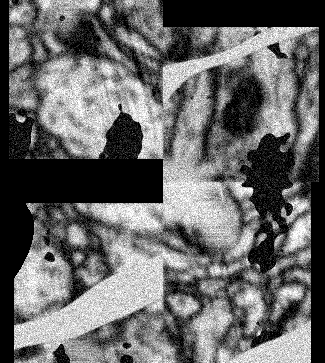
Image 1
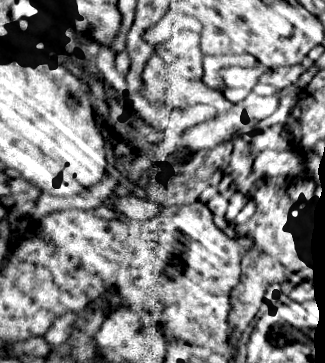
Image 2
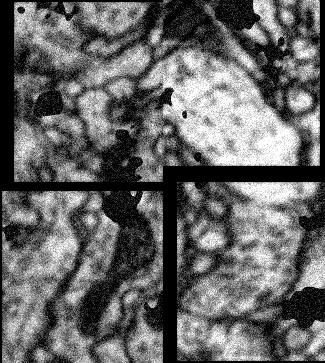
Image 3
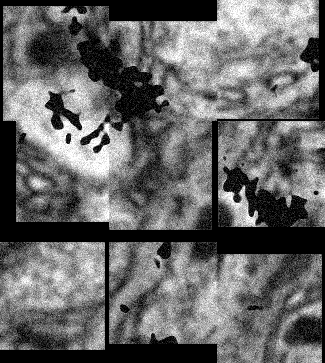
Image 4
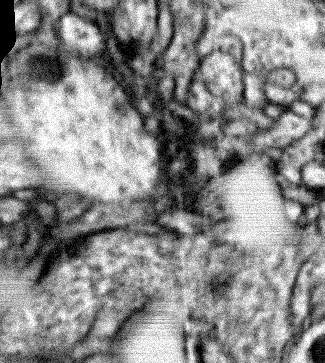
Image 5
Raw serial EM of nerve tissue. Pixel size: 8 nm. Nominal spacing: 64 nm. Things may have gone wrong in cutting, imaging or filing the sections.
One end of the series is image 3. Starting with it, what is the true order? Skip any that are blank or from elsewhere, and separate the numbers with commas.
3, 1, 4, 2, 5

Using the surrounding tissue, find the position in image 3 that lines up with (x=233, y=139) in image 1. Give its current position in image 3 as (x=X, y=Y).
(x=18, y=281)

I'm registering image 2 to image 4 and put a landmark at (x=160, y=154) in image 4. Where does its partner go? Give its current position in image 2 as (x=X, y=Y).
(x=129, y=175)

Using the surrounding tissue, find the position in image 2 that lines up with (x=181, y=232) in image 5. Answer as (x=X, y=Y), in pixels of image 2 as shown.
(x=128, y=216)

